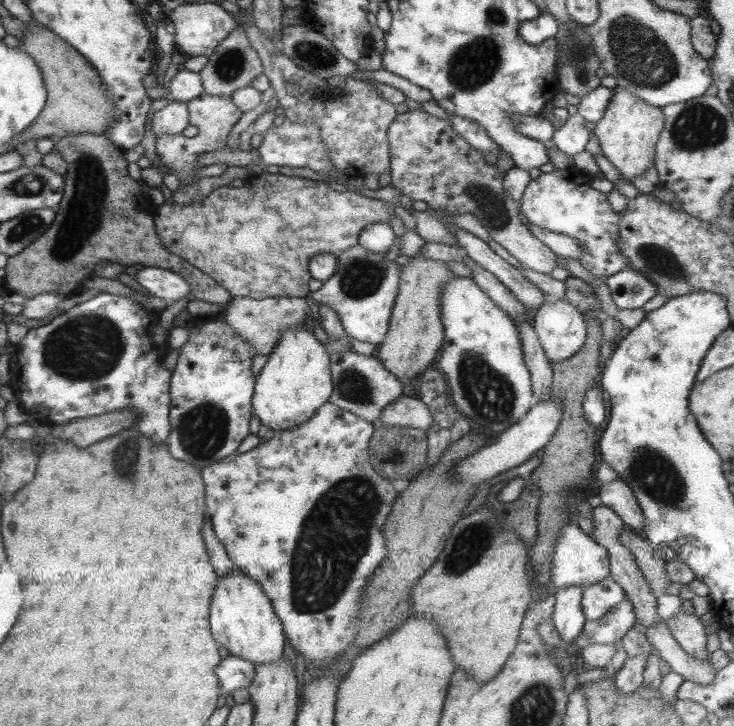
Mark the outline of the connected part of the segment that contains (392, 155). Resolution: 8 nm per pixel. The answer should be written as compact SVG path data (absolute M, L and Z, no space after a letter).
M408 110L404 114L396 114L396 118L387 128L389 146L390 184L412 201L421 200L429 209L449 216L471 214L477 218L487 231L491 240L505 248L524 269L531 269L541 274L549 274L558 264L556 254L551 252L540 240L537 240L528 228L519 220L517 201L511 200L503 188L503 172L499 172L495 164L487 165L476 149L471 148L447 121L440 120L419 110Z

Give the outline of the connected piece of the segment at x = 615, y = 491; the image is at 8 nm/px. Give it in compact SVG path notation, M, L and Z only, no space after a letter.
M619 477L613 481L601 483L599 493L601 505L610 508L623 521L626 528L637 530L637 535L643 531L643 514L633 492Z

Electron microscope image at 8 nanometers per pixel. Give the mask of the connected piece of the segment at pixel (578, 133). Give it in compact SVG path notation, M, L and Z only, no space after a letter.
M575 113L573 116L568 116L567 121L557 131L554 131L551 141L557 150L573 157L585 149L590 134L591 132L584 127L583 118Z

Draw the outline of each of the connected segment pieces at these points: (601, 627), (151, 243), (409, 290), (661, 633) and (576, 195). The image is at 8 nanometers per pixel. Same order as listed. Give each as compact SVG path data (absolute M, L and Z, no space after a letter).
M624 594L624 600L613 606L599 620L590 625L584 620L582 633L589 644L613 644L620 643L621 638L633 626L635 612L633 606Z
M91 133L67 135L54 142L54 149L67 164L66 173L63 175L63 196L55 209L56 214L49 228L27 244L21 252L8 256L2 276L7 292L21 294L25 300L45 292L70 296L77 288L77 284L93 272L99 260L108 260L121 264L128 271L132 271L133 264L141 264L143 267L157 267L173 272L189 284L192 299L211 302L211 304L223 304L232 299L220 284L161 245L155 233L153 207L149 198L141 193L139 182L135 182L127 174L124 152L115 147L105 135Z
M420 254L402 260L400 270L397 296L389 316L389 328L381 344L377 344L373 356L407 390L409 382L438 357L443 342L443 323L439 318L441 284L445 284L445 280L451 280L454 274L443 261L425 259Z
M663 619L655 623L645 630L645 637L651 648L657 650L660 660L667 662L668 668L679 674L684 681L697 682L701 686L709 684L716 674L711 661L689 656L675 643Z
M575 166L569 167L569 176L566 169L540 173L527 183L518 202L528 224L581 240L578 262L589 274L606 278L627 266L627 259L617 251L614 242L618 234L618 214L609 207L606 194L594 189L591 178Z

